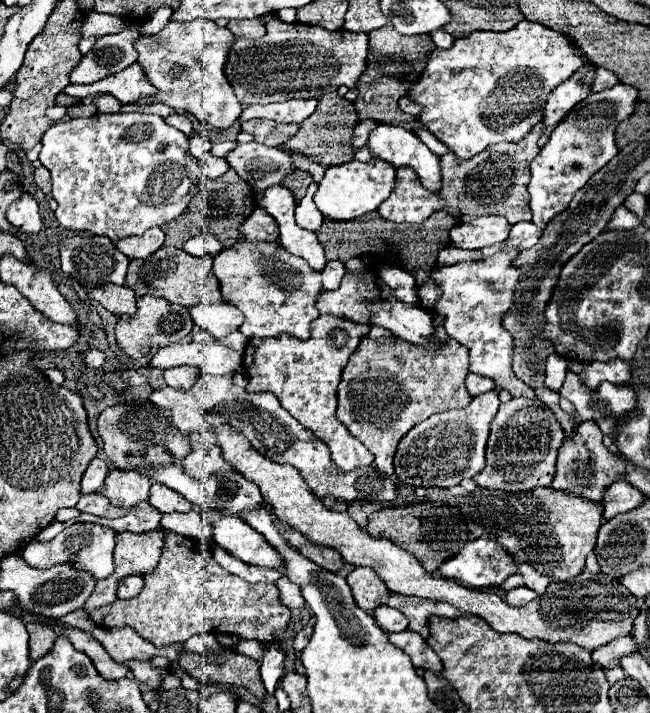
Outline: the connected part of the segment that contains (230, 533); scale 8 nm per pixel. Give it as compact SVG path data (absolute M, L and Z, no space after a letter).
M220 514L220 518L212 522L212 532L214 542L228 554L240 558L242 562L282 570L284 562L278 552L238 516Z

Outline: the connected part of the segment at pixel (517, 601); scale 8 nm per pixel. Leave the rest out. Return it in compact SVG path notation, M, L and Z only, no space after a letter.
M514 588L514 590L508 590L506 592L506 596L504 596L504 600L508 602L508 604L512 604L512 606L524 606L524 604L528 604L530 600L534 600L538 594L534 592L534 590L530 590L530 588Z

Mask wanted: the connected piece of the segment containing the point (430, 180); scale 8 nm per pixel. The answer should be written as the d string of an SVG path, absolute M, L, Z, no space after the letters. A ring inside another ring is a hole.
M380 124L368 140L374 156L390 162L392 166L410 166L420 176L428 190L440 190L440 168L438 156L432 154L414 132L400 126Z

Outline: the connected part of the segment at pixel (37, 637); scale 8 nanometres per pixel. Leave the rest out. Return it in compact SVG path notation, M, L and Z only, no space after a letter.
M28 622L26 630L30 634L30 658L38 660L40 656L48 654L56 642L56 632L40 622Z

